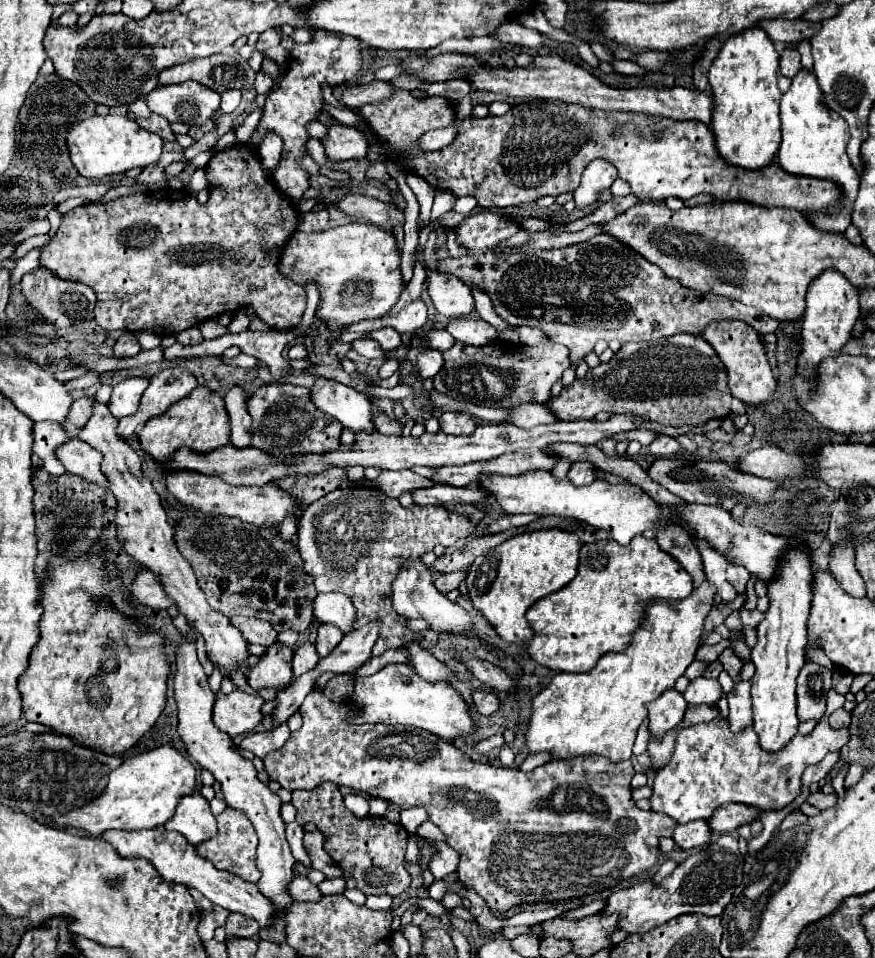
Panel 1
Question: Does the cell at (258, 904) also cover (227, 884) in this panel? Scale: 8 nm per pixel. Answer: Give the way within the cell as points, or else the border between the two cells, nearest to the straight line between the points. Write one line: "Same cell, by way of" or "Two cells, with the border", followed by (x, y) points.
Same cell, by way of (242, 897)

